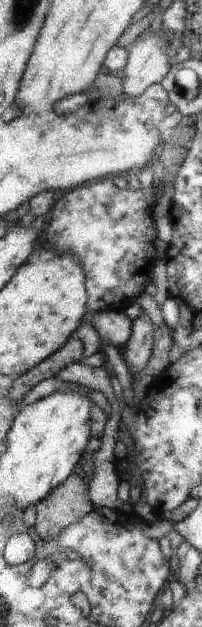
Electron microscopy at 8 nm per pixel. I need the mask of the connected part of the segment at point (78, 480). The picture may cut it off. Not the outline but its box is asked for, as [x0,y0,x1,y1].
[35,473,97,541]

